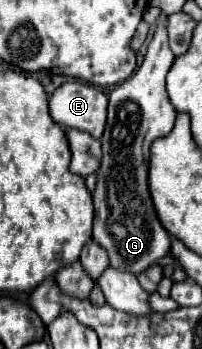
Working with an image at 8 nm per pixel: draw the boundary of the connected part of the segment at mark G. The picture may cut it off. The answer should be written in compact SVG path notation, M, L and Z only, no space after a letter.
M166 18L156 22L154 38L148 44L142 66L110 92L108 122L102 134L102 166L98 170L94 198L94 240L108 252L110 266L140 274L158 258L170 252L170 234L158 222L148 192L148 154L156 138L164 138L174 128L176 112L168 102L166 74L174 62L168 46Z

